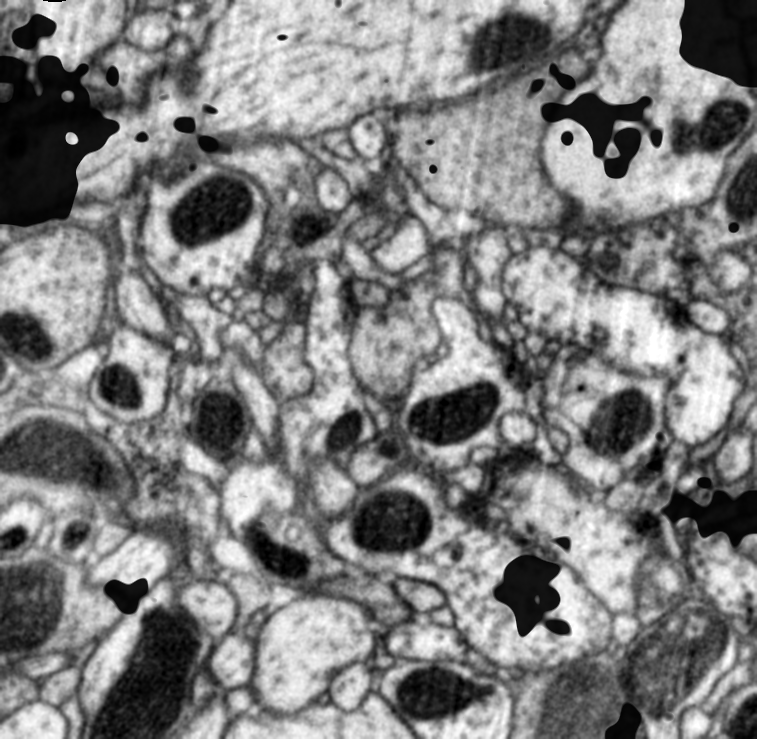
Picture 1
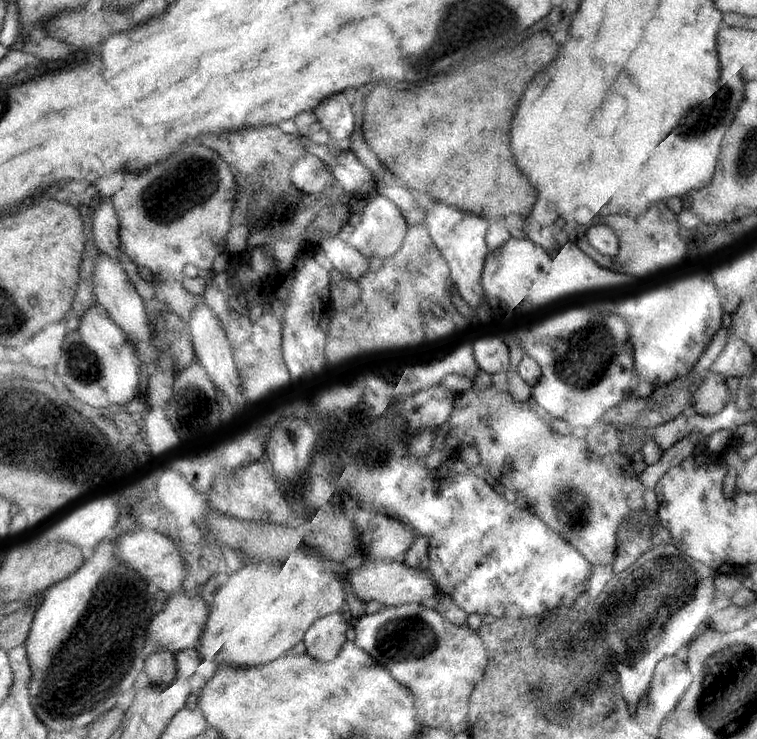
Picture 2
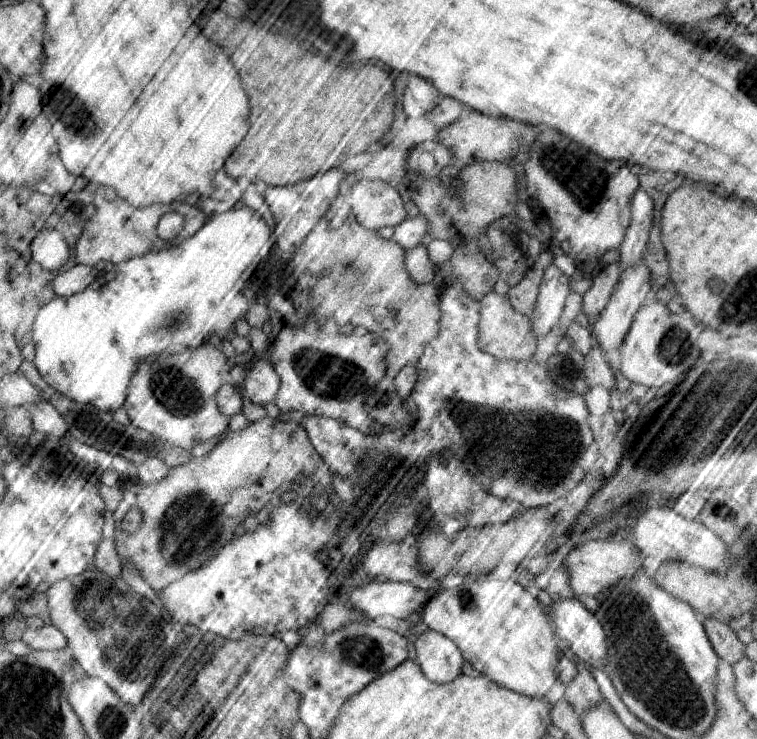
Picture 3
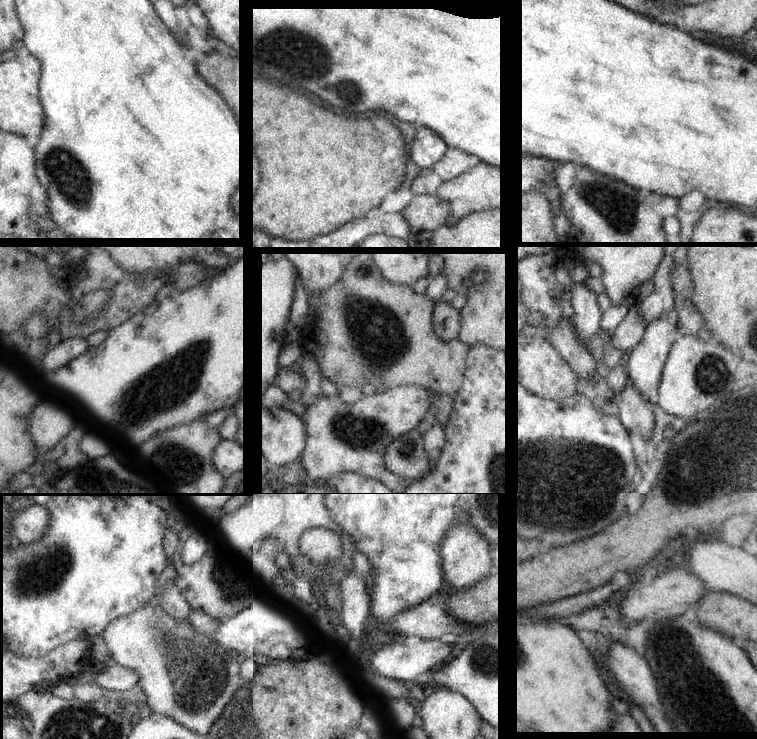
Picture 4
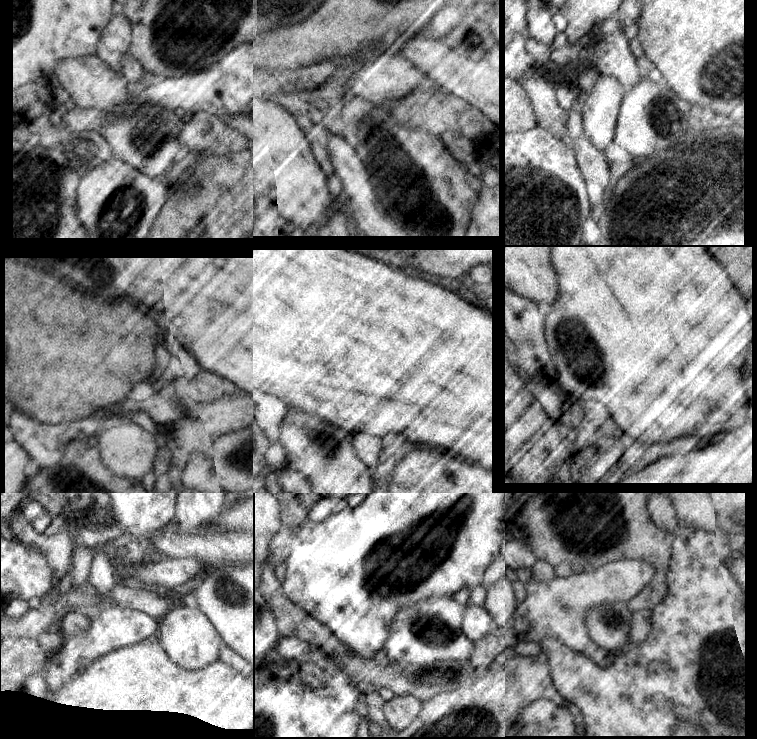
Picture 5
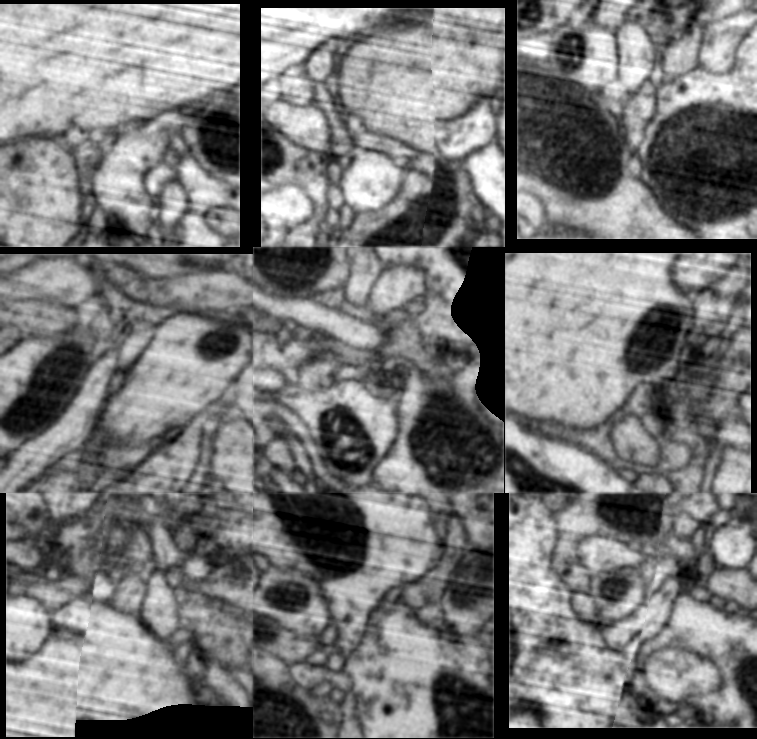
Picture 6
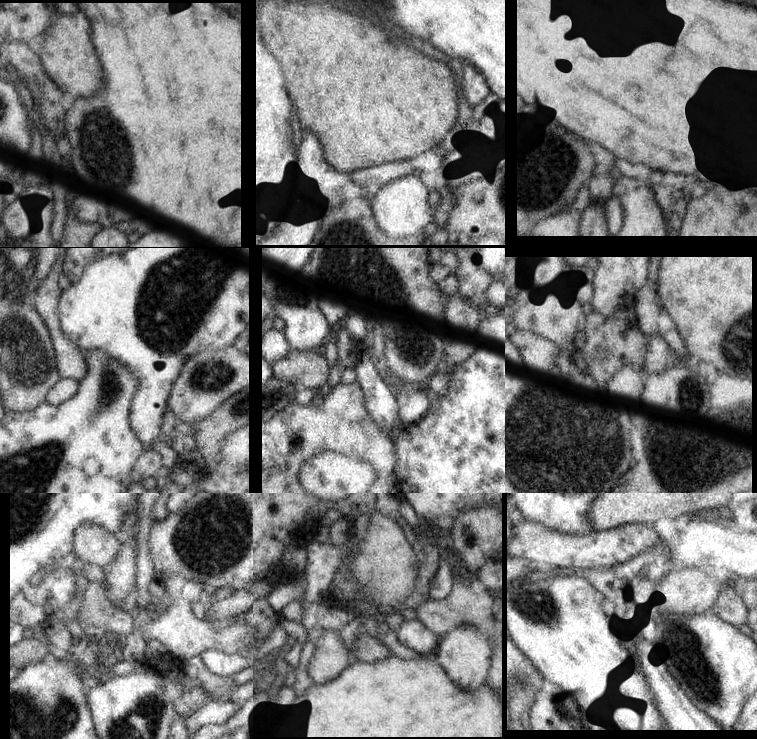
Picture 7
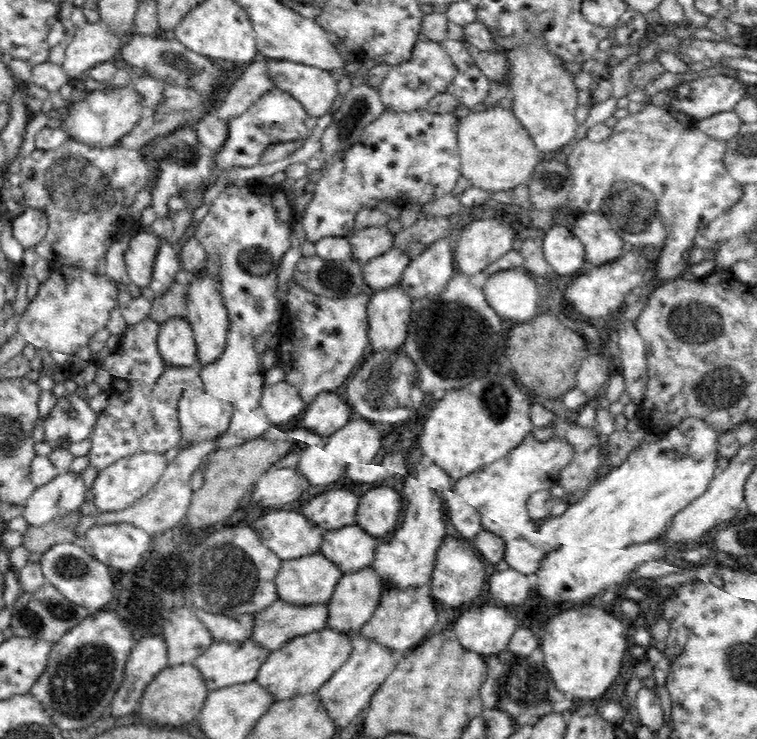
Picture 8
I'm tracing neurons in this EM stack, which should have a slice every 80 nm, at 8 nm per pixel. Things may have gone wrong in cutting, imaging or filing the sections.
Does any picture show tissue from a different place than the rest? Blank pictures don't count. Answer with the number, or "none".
8

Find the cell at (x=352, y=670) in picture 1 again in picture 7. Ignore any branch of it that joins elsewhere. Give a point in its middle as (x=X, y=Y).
(x=463, y=654)

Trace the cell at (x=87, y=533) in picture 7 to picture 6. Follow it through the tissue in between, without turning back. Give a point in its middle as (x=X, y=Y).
(x=392, y=290)

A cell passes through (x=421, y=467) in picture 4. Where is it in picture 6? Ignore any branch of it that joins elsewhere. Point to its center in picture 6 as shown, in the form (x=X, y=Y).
(x=620, y=594)

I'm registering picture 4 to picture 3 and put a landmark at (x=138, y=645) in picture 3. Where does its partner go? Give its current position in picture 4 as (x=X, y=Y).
(x=200, y=678)

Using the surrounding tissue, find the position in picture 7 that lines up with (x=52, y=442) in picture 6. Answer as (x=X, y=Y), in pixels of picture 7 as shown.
(x=678, y=713)

